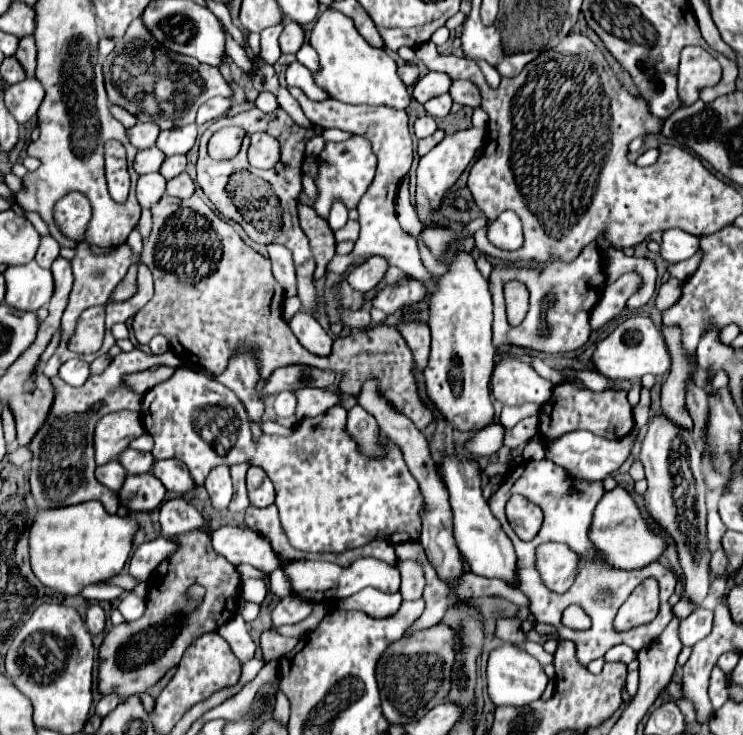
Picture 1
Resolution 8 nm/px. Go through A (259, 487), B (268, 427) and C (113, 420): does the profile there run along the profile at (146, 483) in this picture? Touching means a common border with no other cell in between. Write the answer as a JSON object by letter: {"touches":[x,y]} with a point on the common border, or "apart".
{"A":"apart","B":"apart","C":"apart"}

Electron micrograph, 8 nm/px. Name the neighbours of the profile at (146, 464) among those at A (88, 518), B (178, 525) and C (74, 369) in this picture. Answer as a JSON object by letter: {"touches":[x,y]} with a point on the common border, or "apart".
{"A":"apart","B":"apart","C":"apart"}

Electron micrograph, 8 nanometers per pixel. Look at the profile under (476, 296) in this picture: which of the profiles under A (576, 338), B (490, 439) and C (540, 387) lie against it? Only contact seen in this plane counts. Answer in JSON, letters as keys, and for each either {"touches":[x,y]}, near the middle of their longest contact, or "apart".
{"A":{"touches":[492,314]},"B":{"touches":[483,427]},"C":{"touches":[489,382]}}

